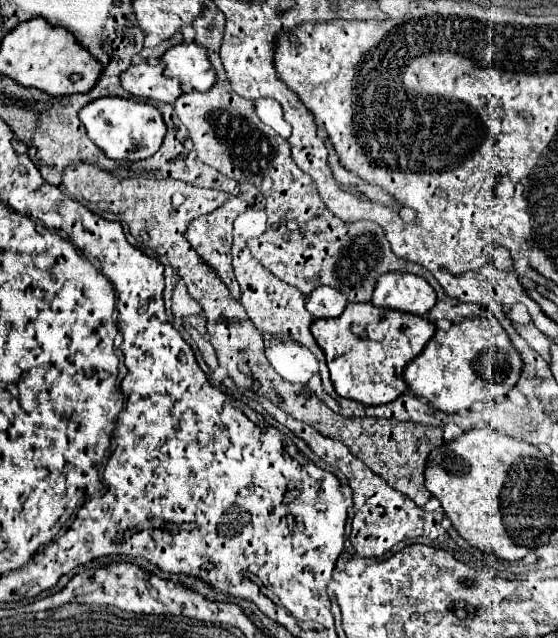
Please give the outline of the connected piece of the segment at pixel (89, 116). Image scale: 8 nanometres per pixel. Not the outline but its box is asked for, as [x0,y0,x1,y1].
[79,96,167,162]

